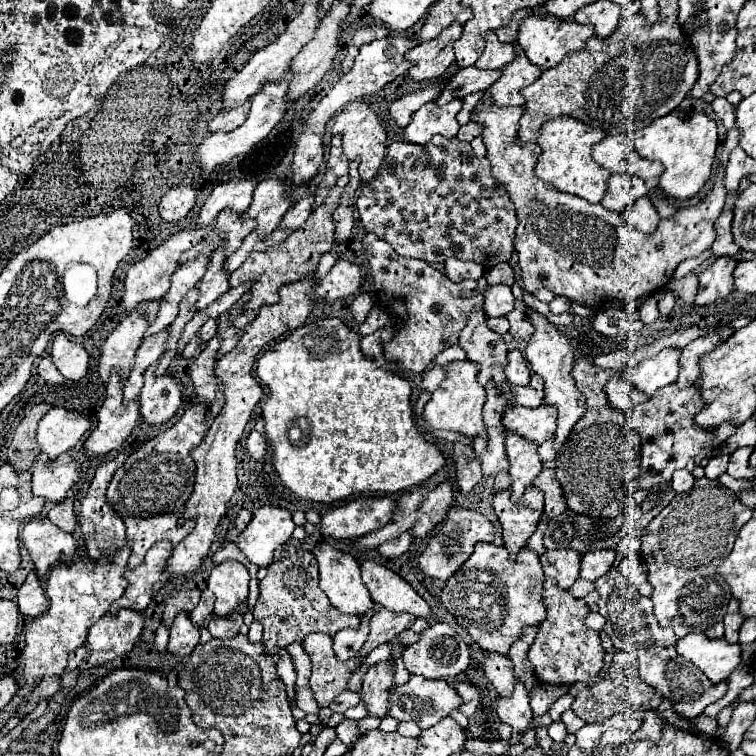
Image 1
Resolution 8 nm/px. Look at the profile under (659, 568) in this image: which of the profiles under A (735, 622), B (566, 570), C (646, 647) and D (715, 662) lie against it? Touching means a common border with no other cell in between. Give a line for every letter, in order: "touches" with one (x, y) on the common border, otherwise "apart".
A: touches (726, 609)
B: apart
C: touches (659, 622)
D: touches (690, 633)

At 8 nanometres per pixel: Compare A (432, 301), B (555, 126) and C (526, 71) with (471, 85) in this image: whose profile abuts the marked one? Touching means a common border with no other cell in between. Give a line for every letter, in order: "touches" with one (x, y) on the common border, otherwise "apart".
A: apart
B: apart
C: touches (498, 79)

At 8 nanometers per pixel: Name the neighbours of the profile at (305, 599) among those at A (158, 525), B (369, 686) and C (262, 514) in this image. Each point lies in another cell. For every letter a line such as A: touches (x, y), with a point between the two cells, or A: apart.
A: apart
B: apart
C: touches (274, 554)

